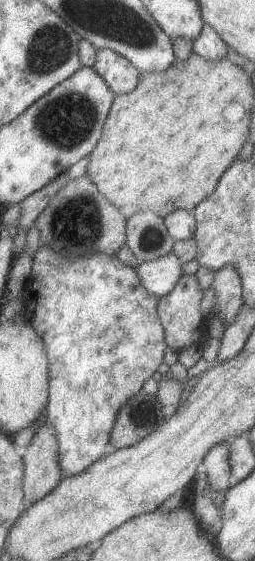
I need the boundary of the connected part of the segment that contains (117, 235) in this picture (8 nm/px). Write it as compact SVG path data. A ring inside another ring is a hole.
M84 176L72 179L55 195L39 214L36 226L40 243L65 257L83 257L93 253L116 255L126 243L126 215L117 207L111 207L97 185Z

